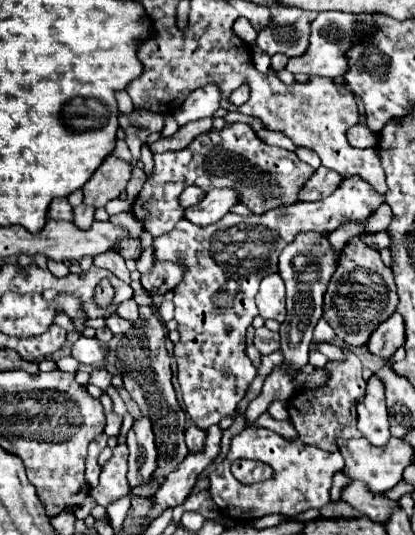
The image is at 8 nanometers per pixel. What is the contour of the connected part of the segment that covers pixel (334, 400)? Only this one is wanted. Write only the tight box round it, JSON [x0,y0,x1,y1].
[287,347,365,451]

